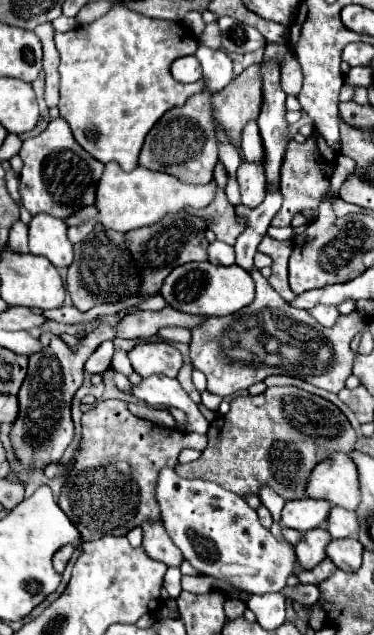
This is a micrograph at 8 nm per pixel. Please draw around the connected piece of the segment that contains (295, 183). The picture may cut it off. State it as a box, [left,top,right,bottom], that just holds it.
[272,129,338,227]

